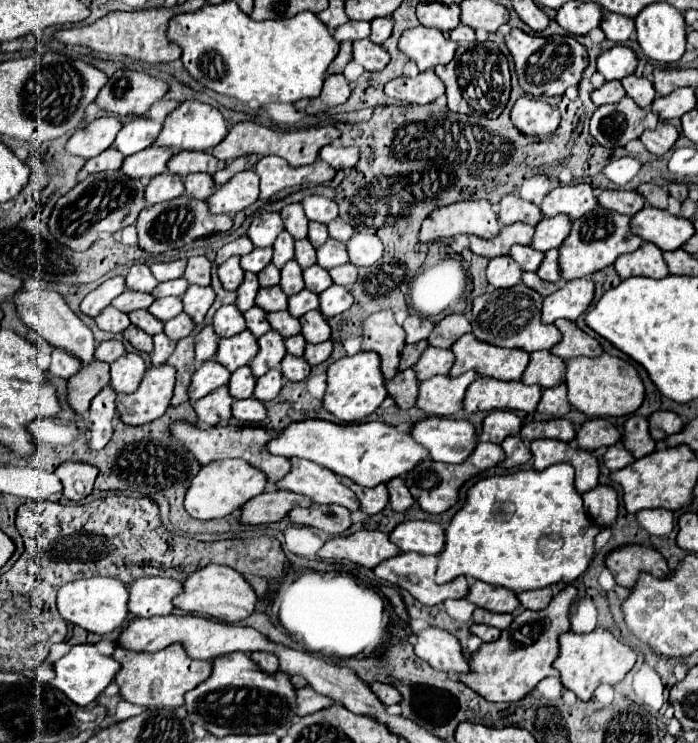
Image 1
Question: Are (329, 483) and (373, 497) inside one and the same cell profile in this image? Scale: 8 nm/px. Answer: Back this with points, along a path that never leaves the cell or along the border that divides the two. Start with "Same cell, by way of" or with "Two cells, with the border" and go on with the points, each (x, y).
Two cells, with the border (341, 477), (342, 484), (350, 488), (350, 490), (352, 490), (352, 492), (354, 492), (354, 494), (356, 495), (356, 498), (359, 502), (359, 510)

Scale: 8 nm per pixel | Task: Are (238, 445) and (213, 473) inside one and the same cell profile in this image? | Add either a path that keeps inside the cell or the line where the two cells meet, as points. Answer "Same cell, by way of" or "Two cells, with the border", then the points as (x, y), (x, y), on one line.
Two cells, with the border (201, 467), (207, 466), (212, 462), (224, 461), (225, 459), (245, 460), (265, 474), (269, 485)

